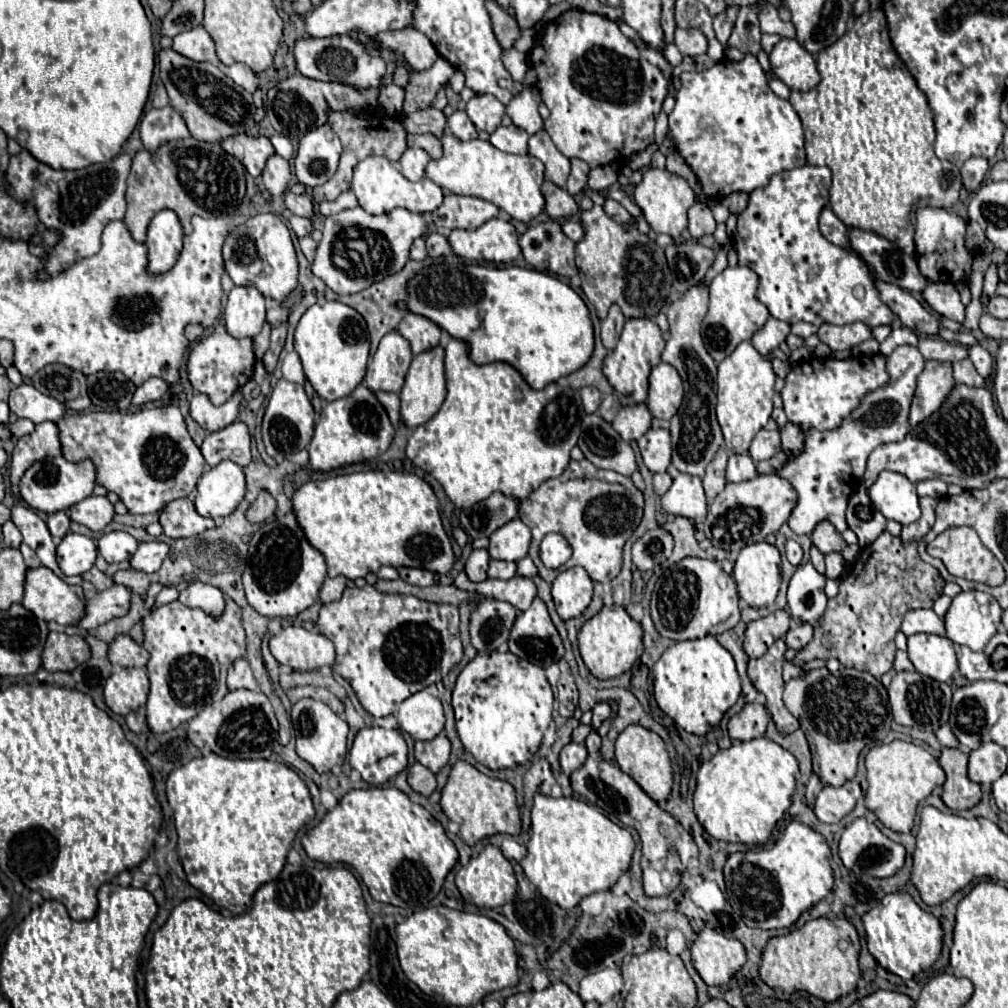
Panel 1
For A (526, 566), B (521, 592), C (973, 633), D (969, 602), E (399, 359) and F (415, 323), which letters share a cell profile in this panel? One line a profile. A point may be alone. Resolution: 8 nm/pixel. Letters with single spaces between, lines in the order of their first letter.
A
B
C D
E
F

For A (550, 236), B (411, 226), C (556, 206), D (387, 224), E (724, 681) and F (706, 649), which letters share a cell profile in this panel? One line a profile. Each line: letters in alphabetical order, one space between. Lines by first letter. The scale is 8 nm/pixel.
A
B D
C
E F

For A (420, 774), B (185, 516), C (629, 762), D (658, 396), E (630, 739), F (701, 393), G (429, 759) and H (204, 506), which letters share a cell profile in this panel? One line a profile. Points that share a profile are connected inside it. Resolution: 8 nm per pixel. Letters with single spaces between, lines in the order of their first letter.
A
B
C E
D
F
G
H

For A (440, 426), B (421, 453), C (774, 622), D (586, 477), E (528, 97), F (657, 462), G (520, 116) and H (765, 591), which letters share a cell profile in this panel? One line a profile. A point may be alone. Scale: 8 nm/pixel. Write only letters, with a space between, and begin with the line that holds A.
A B
C
D
E G
F
H

